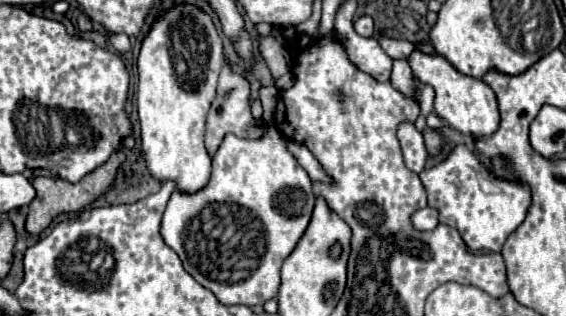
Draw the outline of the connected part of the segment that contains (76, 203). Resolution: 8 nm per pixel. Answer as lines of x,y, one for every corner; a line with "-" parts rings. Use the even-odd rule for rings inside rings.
113,151
109,161
105,161
103,165
99,165
97,169
93,169
91,173
87,173
81,181
77,183
69,183
61,177
53,179
53,177
35,177
33,179
33,187
37,191
37,197
33,199
33,203
29,205
29,215
27,215
27,231
31,235
39,235
43,229
47,229
47,225
59,215
59,213
71,213
71,211
79,211
85,205
89,205
91,201
95,201
95,197
99,197
101,193
105,193
109,189
109,183
113,183
113,175
117,173
117,167
125,161
125,153
123,151

